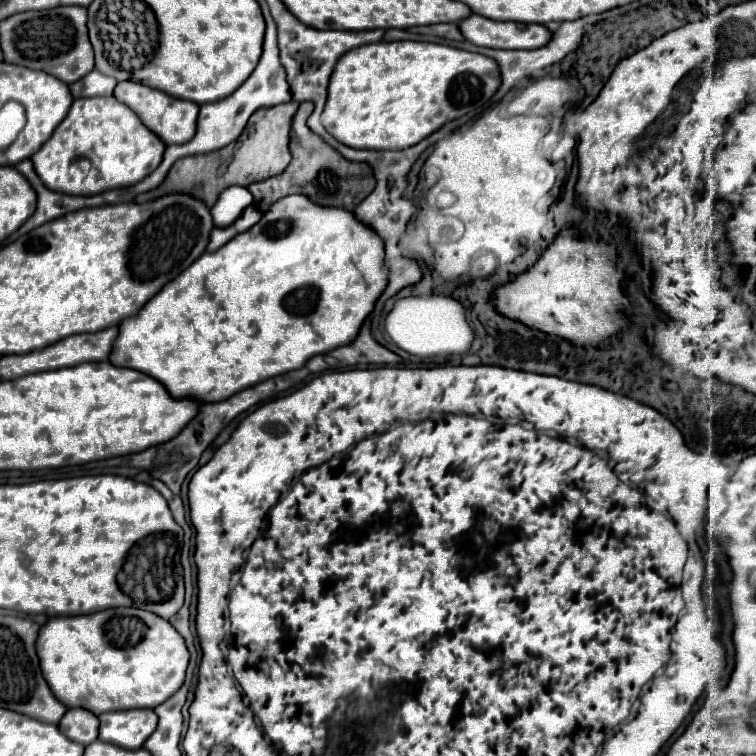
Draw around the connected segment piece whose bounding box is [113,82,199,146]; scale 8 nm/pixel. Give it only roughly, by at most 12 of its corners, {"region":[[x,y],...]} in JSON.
{"region":[[139,82],[113,96],[167,146],[195,134],[199,106]]}

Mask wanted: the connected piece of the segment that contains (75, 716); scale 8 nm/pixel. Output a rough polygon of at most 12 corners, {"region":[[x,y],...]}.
{"region":[[71,708],[59,730],[83,746],[97,740],[93,712]]}

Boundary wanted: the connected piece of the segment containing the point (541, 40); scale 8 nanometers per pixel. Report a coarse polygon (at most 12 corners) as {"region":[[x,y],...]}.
{"region":[[471,14],[459,30],[475,46],[533,50],[551,40],[541,24]]}

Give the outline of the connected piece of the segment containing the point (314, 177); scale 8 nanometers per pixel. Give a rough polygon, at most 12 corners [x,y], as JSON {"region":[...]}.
{"region":[[313,104],[293,116],[285,172],[253,182],[263,214],[287,194],[325,208],[345,208],[337,192],[337,160],[329,144],[305,126]]}

